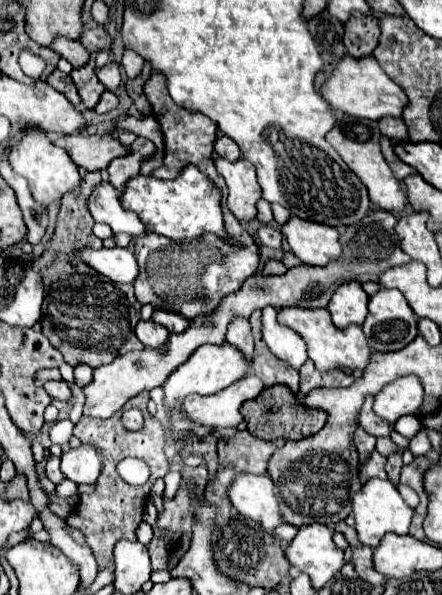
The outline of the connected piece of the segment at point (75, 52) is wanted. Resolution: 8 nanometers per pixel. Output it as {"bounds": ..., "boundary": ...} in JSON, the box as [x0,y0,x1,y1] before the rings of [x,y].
{"bounds":[50,37,88,67],"boundary":[[[54,37],[54,43],[50,45],[52,51],[56,51],[58,55],[62,55],[66,61],[72,63],[72,67],[82,67],[86,61],[88,61],[88,51],[78,43],[78,41],[72,41],[72,39],[66,39],[66,37]]]}

